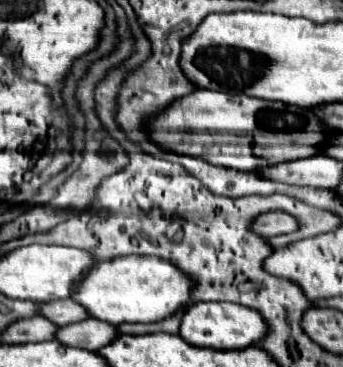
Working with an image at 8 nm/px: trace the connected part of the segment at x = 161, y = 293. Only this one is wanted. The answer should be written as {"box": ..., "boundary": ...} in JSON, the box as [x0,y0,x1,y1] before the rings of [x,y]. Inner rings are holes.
{"box":[72,255,196,323],"boundary":[[[126,255],[112,261],[98,263],[82,283],[78,283],[72,299],[84,305],[92,317],[120,323],[152,323],[174,315],[182,307],[192,305],[192,289],[196,281],[190,279],[180,267],[170,265],[162,257]]]}

